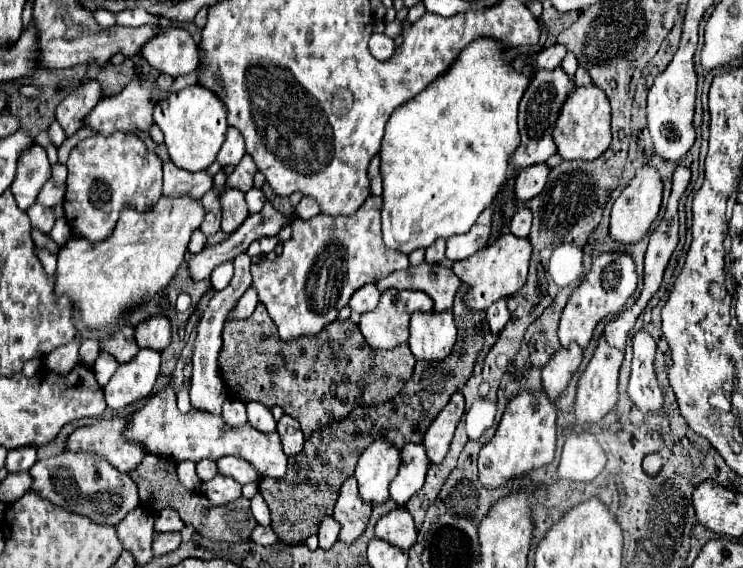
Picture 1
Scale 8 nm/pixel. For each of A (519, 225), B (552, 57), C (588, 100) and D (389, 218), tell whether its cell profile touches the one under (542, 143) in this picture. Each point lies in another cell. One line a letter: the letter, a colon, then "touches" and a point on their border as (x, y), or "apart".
A: apart
B: touches (547, 68)
C: touches (557, 119)
D: touches (517, 120)

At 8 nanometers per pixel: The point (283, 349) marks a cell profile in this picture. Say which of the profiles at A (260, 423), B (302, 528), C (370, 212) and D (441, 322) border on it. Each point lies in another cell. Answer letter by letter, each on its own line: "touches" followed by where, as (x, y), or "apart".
A: touches (259, 403)
B: touches (364, 406)
C: touches (292, 339)
D: touches (411, 352)

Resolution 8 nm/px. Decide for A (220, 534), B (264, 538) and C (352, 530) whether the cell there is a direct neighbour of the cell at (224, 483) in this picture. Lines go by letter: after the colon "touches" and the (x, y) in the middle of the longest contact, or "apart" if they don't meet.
A: touches (217, 506)
B: apart
C: apart

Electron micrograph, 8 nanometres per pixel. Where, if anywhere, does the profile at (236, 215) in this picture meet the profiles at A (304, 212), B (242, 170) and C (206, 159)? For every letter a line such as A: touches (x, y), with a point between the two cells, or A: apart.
A: apart
B: touches (236, 187)
C: apart

